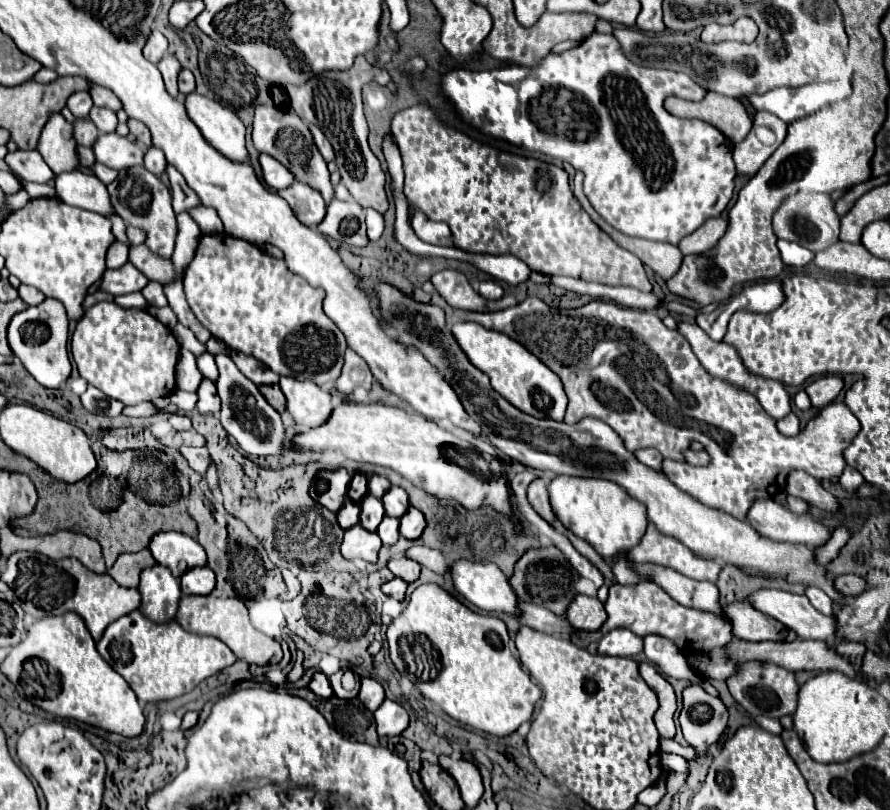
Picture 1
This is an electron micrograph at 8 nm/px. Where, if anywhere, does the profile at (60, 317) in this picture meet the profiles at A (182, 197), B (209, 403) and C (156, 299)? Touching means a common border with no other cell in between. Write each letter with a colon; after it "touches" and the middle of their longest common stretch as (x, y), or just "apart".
A: apart
B: apart
C: apart

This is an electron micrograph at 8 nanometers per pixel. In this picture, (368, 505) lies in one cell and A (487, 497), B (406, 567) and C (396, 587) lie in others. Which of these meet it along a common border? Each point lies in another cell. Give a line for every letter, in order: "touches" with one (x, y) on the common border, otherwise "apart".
A: apart
B: apart
C: apart

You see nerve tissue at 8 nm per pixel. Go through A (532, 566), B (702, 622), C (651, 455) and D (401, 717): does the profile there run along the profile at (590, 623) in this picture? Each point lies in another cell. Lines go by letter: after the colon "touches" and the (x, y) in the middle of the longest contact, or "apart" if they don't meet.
A: touches (569, 605)
B: touches (603, 621)
C: apart
D: apart

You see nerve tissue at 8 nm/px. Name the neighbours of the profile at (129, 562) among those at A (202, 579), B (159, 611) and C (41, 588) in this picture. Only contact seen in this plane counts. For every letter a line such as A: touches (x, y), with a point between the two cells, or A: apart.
A: apart
B: touches (141, 571)
C: touches (124, 586)

